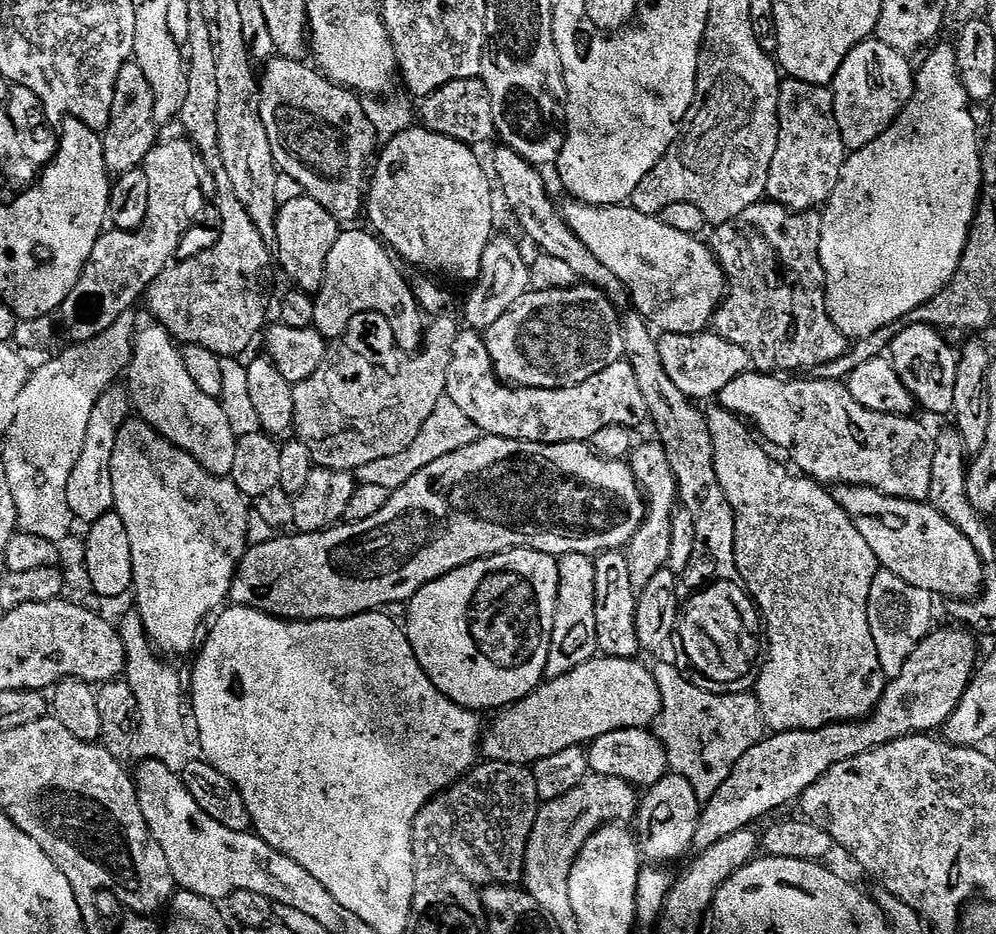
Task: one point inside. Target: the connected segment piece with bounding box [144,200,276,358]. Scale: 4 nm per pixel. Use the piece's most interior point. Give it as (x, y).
(220, 299)

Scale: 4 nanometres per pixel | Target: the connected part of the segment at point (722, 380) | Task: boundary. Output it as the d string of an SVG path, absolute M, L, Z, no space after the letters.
M708 330L694 336L665 332L659 337L659 342L662 362L670 380L693 402L719 397L723 388L750 368L750 357L742 346L734 346L734 342L726 342L726 338Z

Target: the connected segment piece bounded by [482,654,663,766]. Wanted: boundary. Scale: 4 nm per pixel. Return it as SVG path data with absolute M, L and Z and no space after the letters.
M597 655L595 660L586 662L562 676L545 679L539 688L535 688L526 698L511 705L499 713L492 729L482 736L482 756L485 761L494 764L522 764L531 766L558 750L570 750L587 746L592 741L610 734L610 730L627 728L648 728L655 725L661 717L663 706L659 683L653 676L653 669L640 664L639 659L627 660L613 656Z

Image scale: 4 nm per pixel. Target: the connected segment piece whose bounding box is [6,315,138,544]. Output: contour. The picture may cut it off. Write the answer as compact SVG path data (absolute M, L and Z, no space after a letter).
M131 315L118 318L118 322L114 322L114 326L110 326L110 330L106 330L100 336L94 337L92 340L87 340L85 344L73 343L72 348L68 348L64 353L56 354L53 358L53 362L49 365L41 368L37 372L32 372L28 380L28 385L22 392L21 401L18 402L18 414L14 420L14 424L11 429L6 432L6 438L8 438L8 453L6 453L6 459L8 462L8 474L12 477L12 493L16 499L16 515L18 517L18 524L21 529L30 534L38 534L38 538L50 538L50 542L60 544L64 542L64 539L72 532L72 524L74 525L74 517L72 514L72 507L68 501L68 488L72 484L72 477L76 474L76 468L80 465L80 455L82 455L89 447L88 444L88 431L92 428L92 420L96 416L96 404L103 396L109 391L108 388L116 380L116 375L120 371L127 369L134 360L134 341L137 339L138 331L136 332L136 324L132 321Z

